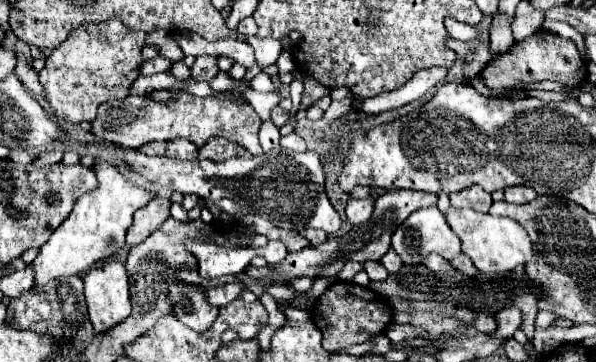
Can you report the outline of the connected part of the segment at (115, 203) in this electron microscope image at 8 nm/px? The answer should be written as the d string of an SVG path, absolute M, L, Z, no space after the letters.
M96 160L94 172L100 178L100 186L76 200L72 214L52 232L32 262L34 286L46 286L56 278L84 274L92 268L92 264L114 256L124 246L124 236L132 224L134 212L152 200L152 194L148 190L130 184L106 160Z

